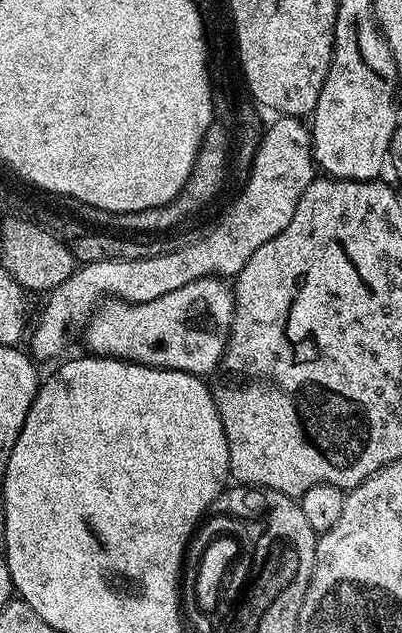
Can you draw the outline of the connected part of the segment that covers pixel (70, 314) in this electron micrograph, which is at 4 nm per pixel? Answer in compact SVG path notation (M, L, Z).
M279 115L274 120L271 126L268 124L262 130L260 145L252 161L255 185L251 181L244 183L231 210L208 231L207 237L199 237L172 253L159 251L154 257L145 259L79 265L65 283L46 294L44 301L47 302L39 313L39 322L29 333L30 356L39 363L54 357L62 358L63 348L87 328L93 310L103 298L140 305L161 299L161 295L169 295L169 291L177 291L177 287L185 287L185 283L193 283L202 277L234 278L257 247L269 243L273 235L281 235L289 225L289 219L293 219L301 195L316 180L317 166L315 156L311 154L310 128L298 117Z

